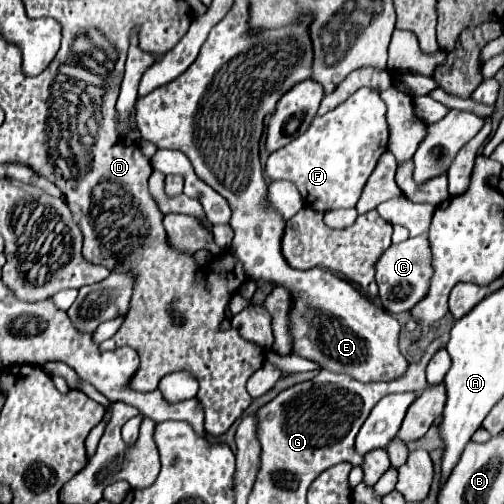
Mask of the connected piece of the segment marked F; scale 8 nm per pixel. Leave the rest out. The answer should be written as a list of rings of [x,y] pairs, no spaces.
[[[368,87],[358,89],[346,103],[328,111],[322,117],[314,117],[310,129],[286,147],[274,151],[264,173],[272,179],[292,181],[302,199],[304,207],[314,211],[332,211],[354,207],[362,187],[372,175],[378,159],[388,149],[388,125],[386,125],[386,105],[380,95]]]

